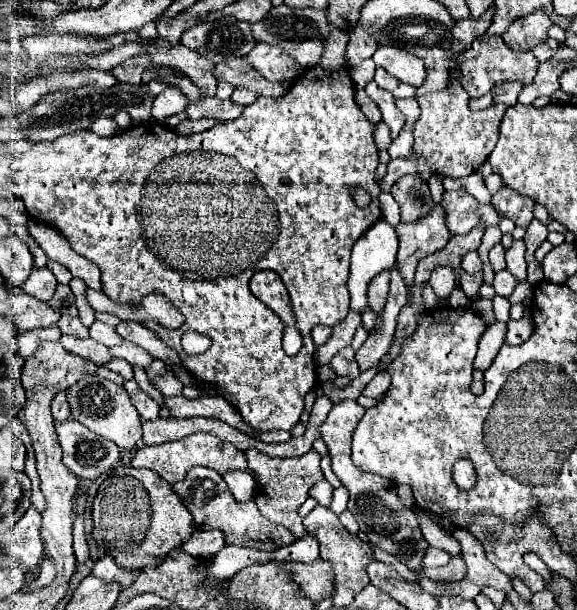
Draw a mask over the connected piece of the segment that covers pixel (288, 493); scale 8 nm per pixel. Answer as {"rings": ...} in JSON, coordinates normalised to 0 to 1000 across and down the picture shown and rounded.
{"rings":[[[432,736],[425,739],[425,752],[432,759],[432,769],[442,775],[442,789],[445,798],[452,802],[456,811],[442,811],[442,825],[449,831],[449,838],[473,857],[484,857],[490,864],[497,864],[501,870],[508,870],[511,880],[525,880],[532,874],[532,867],[522,857],[522,848],[515,844],[518,831],[529,825],[529,818],[536,815],[536,802],[542,792],[560,785],[553,756],[556,746],[549,739],[536,739],[522,749],[504,749],[504,752],[473,752],[473,749],[459,749],[456,743],[445,743],[445,736]]]}

